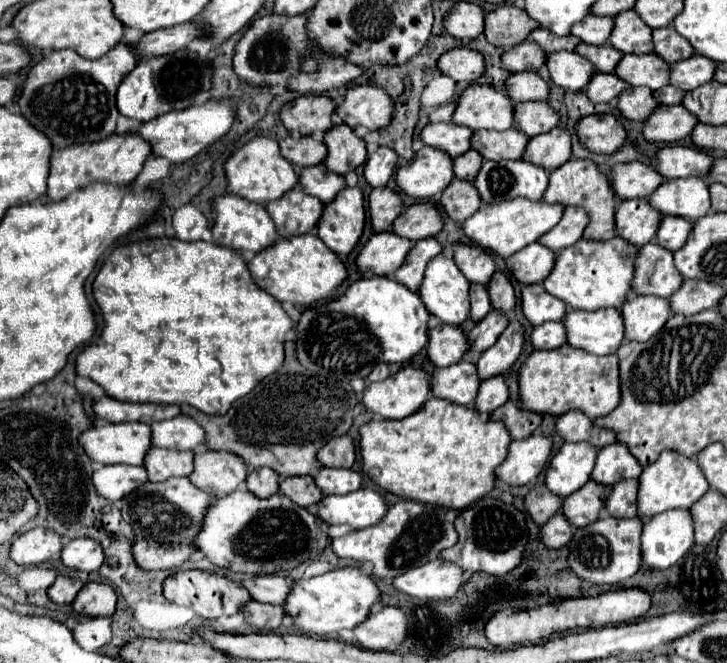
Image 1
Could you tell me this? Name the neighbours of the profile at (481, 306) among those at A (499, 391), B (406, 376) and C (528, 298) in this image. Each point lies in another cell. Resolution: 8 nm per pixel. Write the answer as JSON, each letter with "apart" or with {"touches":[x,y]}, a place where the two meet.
{"A":"apart","B":"apart","C":"apart"}

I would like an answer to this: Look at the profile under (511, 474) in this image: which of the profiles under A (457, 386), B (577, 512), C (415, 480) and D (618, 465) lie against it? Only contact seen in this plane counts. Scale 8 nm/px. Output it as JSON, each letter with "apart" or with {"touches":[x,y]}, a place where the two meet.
{"A":"apart","B":"apart","C":{"touches":[501,463]},"D":"apart"}

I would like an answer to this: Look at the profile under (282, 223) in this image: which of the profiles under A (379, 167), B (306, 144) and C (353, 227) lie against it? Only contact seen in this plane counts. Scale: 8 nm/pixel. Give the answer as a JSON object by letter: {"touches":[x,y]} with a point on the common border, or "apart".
{"A":"apart","B":"apart","C":{"touches":[318,218]}}

